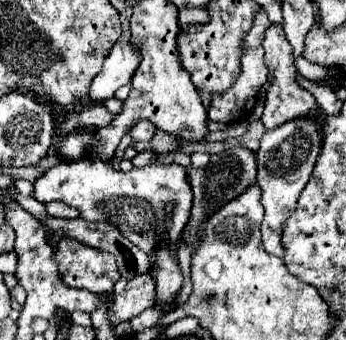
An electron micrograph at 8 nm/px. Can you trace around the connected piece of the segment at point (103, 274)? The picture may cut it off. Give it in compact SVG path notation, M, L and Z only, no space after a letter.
M62 237L54 251L58 263L58 275L68 287L88 289L94 293L112 291L120 279L116 259L94 247L76 243L72 237Z

